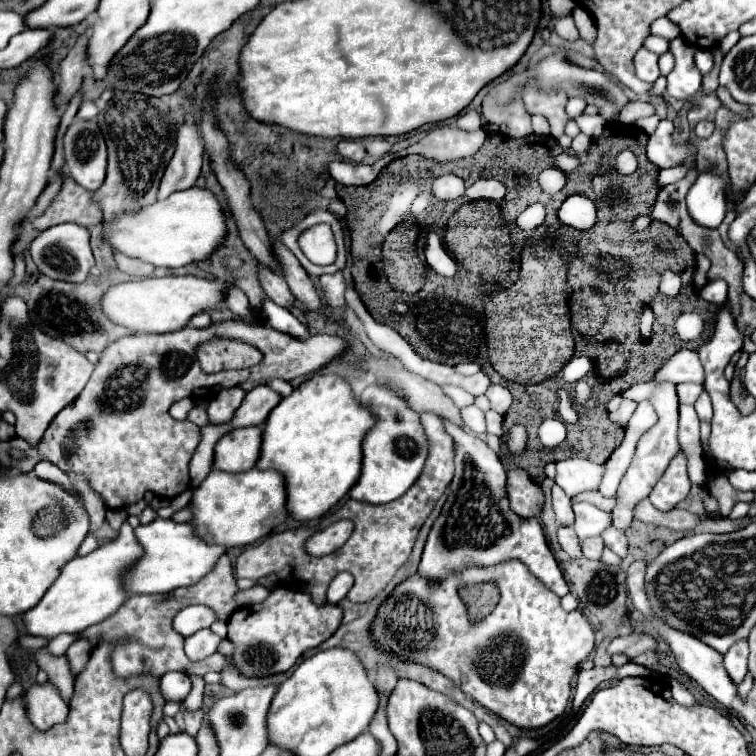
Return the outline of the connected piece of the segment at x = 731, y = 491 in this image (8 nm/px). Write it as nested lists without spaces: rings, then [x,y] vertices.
[[[717,474],[709,478],[708,488],[712,498],[718,500],[718,508],[723,517],[728,516],[736,503],[751,502],[754,498],[751,491],[742,492],[735,489],[724,474]]]

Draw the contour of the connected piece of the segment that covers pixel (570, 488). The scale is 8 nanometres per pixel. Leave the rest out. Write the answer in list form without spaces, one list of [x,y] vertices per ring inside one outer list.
[[[568,458],[556,462],[558,474],[556,484],[564,488],[568,496],[574,496],[584,490],[596,490],[598,486],[598,464],[584,458]]]

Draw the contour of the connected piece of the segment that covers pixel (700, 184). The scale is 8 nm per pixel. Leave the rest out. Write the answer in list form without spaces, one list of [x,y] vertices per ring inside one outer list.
[[[702,172],[688,190],[686,206],[692,220],[704,228],[718,228],[726,214],[726,194],[720,176]]]

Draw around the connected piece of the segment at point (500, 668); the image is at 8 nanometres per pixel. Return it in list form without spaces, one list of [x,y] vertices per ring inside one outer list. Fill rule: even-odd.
[[[506,560],[490,568],[474,568],[474,570],[464,568],[462,572],[458,574],[454,572],[440,582],[430,582],[420,572],[416,572],[408,576],[404,582],[400,582],[394,588],[394,592],[382,602],[374,622],[370,624],[370,634],[378,650],[398,654],[406,662],[416,662],[444,674],[464,694],[468,694],[490,712],[498,714],[500,718],[520,728],[546,726],[548,722],[564,714],[572,690],[570,682],[578,672],[580,662],[584,662],[588,654],[594,650],[594,630],[588,624],[588,620],[578,610],[566,612],[560,606],[560,598],[554,592],[550,592],[546,586],[542,586],[540,580],[520,560]],[[488,580],[498,584],[500,602],[496,604],[496,610],[490,612],[490,616],[474,622],[468,616],[466,604],[458,596],[458,586],[478,584]]]

